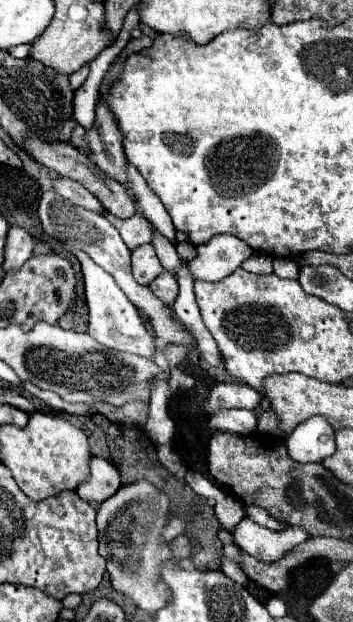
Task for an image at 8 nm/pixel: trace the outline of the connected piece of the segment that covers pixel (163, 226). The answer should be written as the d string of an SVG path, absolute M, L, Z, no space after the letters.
M127 165L127 173L129 173L129 179L131 179L131 189L137 197L139 211L145 215L145 219L149 219L157 227L157 231L161 231L173 245L177 245L175 227L173 227L171 217L165 211L163 203L159 201L159 197L149 191L149 187L145 185L145 179L141 177L141 173L133 165Z

